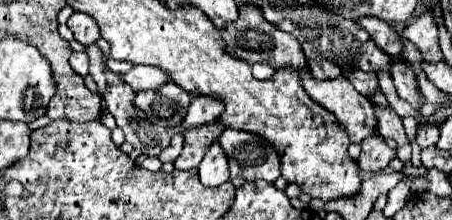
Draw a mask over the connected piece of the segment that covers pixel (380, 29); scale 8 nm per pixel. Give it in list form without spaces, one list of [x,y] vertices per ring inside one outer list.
[[[373,16],[359,18],[357,24],[371,34],[371,38],[375,40],[375,44],[379,44],[379,48],[383,52],[387,52],[391,56],[403,54],[403,38],[393,30],[391,24],[383,22],[379,18],[373,18]]]

